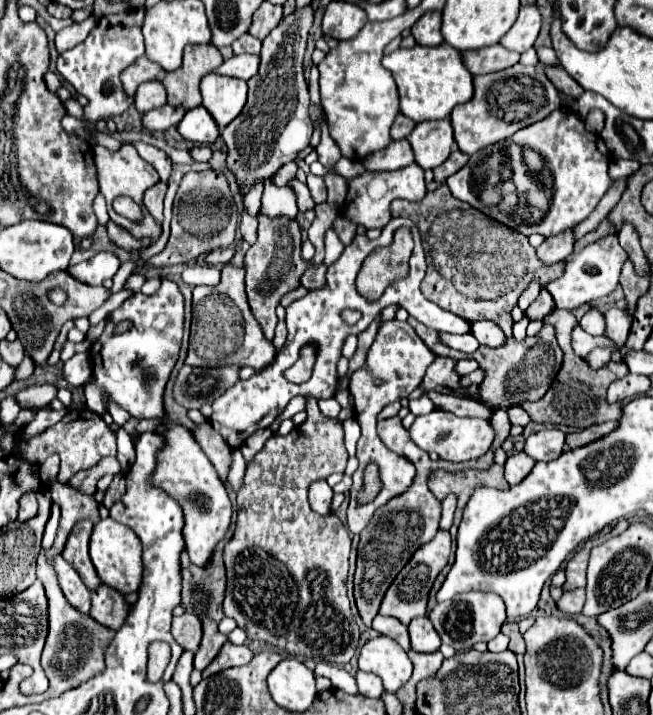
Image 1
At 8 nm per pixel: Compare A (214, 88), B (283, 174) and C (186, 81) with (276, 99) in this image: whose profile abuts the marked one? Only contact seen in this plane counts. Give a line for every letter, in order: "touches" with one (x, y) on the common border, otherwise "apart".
A: touches (241, 108)
B: touches (280, 167)
C: apart

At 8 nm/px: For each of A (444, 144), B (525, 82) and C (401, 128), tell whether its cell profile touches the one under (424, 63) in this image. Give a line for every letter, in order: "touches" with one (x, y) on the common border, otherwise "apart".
A: touches (433, 120)
B: touches (466, 101)
C: touches (408, 117)

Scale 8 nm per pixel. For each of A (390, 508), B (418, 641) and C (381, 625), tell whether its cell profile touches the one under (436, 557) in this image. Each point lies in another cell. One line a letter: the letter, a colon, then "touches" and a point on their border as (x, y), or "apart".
A: touches (403, 567)
B: touches (415, 617)
C: touches (393, 617)

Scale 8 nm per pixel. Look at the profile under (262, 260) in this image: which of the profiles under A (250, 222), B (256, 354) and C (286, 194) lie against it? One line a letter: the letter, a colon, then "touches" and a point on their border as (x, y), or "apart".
A: touches (256, 231)
B: touches (250, 308)
C: touches (276, 218)

